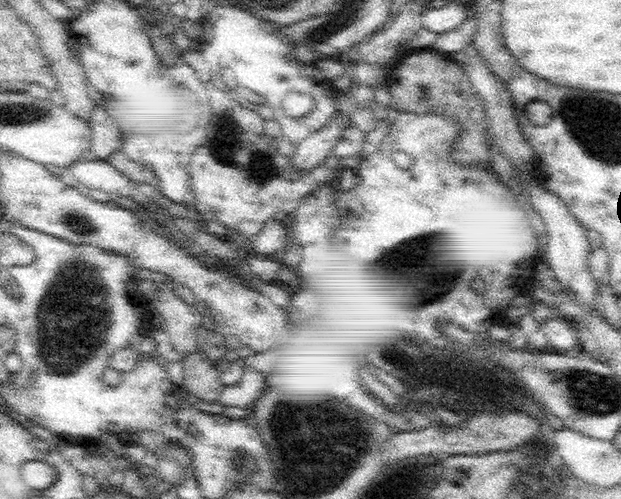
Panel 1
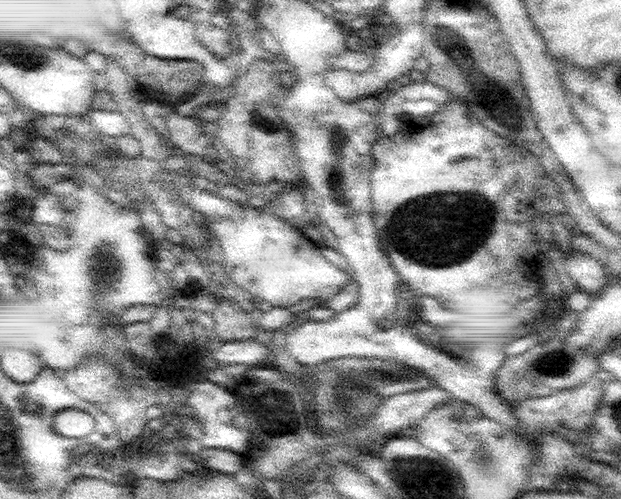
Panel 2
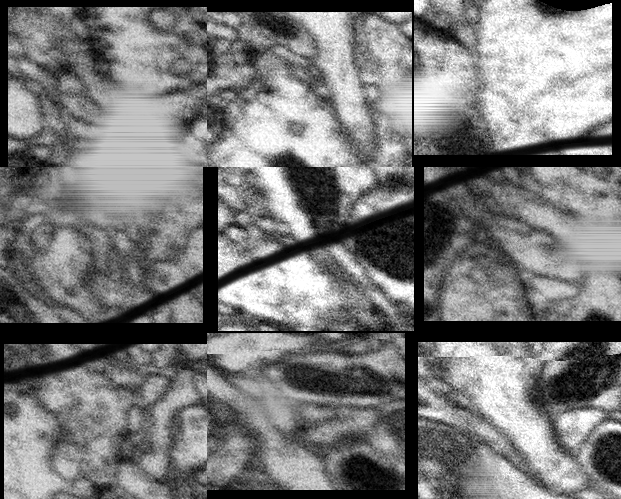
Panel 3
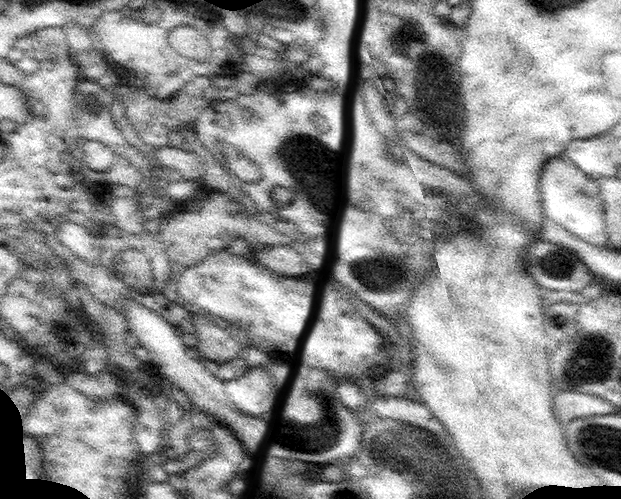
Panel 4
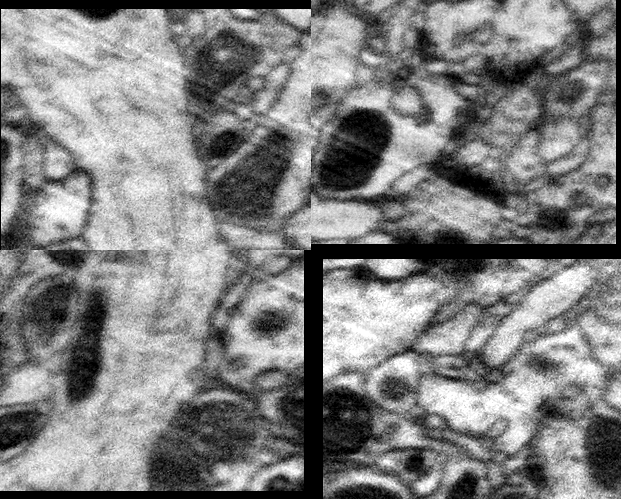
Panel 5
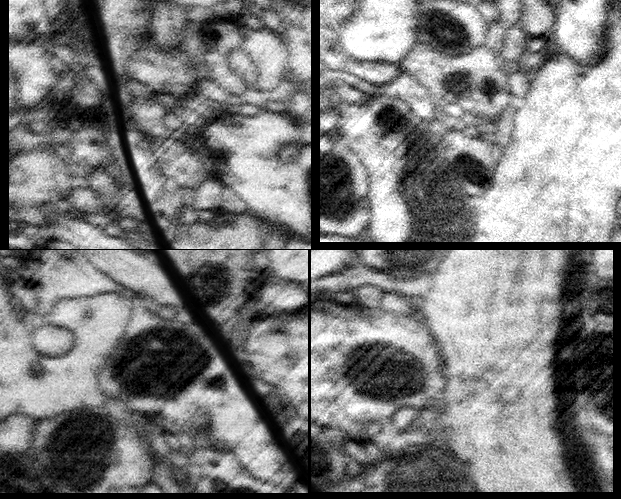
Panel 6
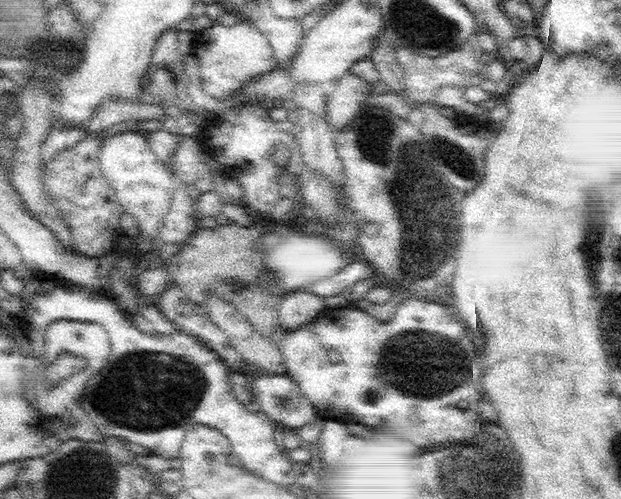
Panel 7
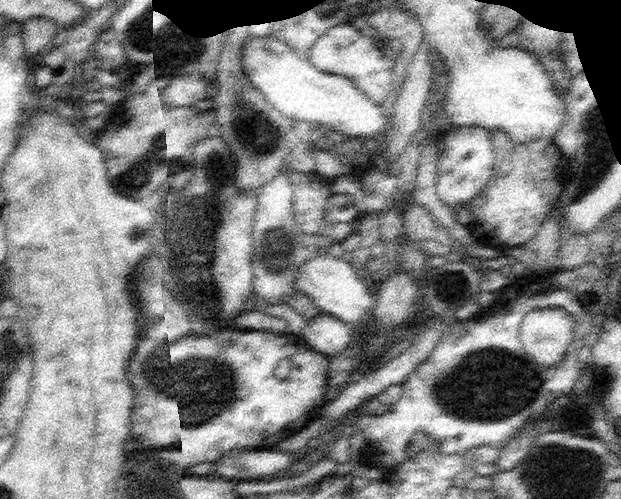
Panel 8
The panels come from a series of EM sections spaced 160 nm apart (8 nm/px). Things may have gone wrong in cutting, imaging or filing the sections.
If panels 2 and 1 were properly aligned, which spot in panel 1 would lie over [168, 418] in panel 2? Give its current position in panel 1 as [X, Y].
[140, 471]

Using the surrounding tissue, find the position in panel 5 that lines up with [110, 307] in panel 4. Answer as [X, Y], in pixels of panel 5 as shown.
[559, 310]

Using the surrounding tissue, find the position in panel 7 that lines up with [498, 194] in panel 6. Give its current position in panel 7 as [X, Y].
[491, 183]

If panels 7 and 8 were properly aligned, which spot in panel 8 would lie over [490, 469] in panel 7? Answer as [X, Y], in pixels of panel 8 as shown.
[144, 491]

